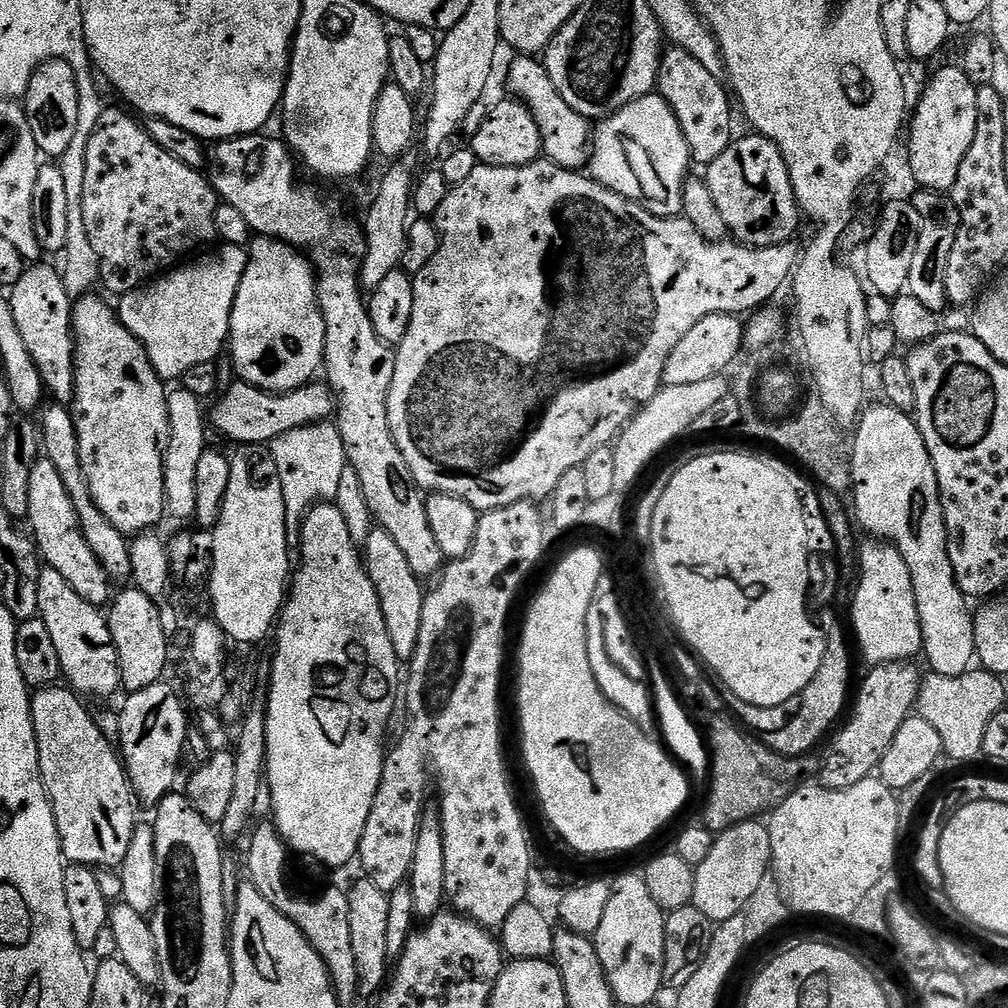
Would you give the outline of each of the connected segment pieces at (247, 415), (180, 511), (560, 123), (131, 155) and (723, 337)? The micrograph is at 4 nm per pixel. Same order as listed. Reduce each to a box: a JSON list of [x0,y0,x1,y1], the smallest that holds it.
[[210,382,334,446],[164,388,206,520],[508,54,593,170],[82,106,218,294],[663,314,744,386]]

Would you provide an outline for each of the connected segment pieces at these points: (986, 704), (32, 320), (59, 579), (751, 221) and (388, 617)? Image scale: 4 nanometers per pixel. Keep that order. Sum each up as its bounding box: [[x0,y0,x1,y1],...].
[[915,670,1004,760],[8,262,76,404],[34,567,121,696],[706,134,802,248],[362,528,425,664]]

